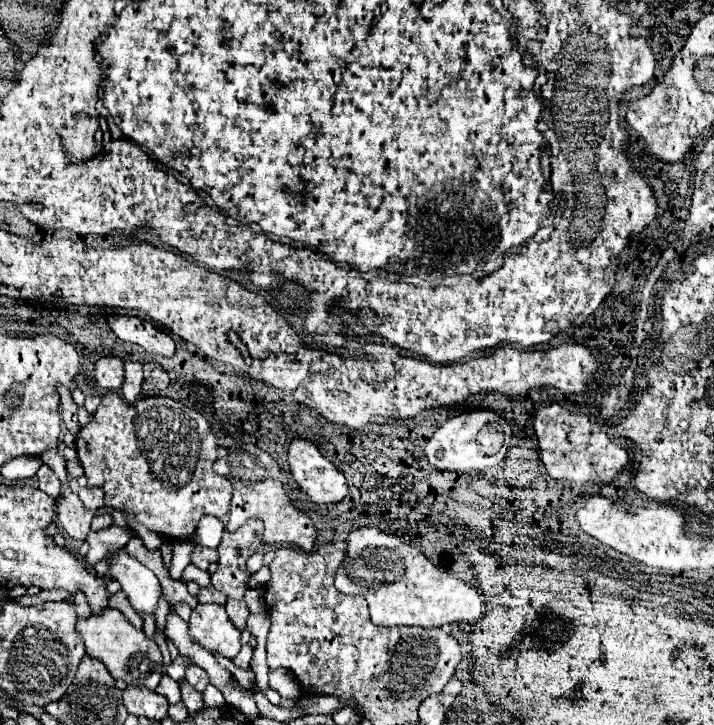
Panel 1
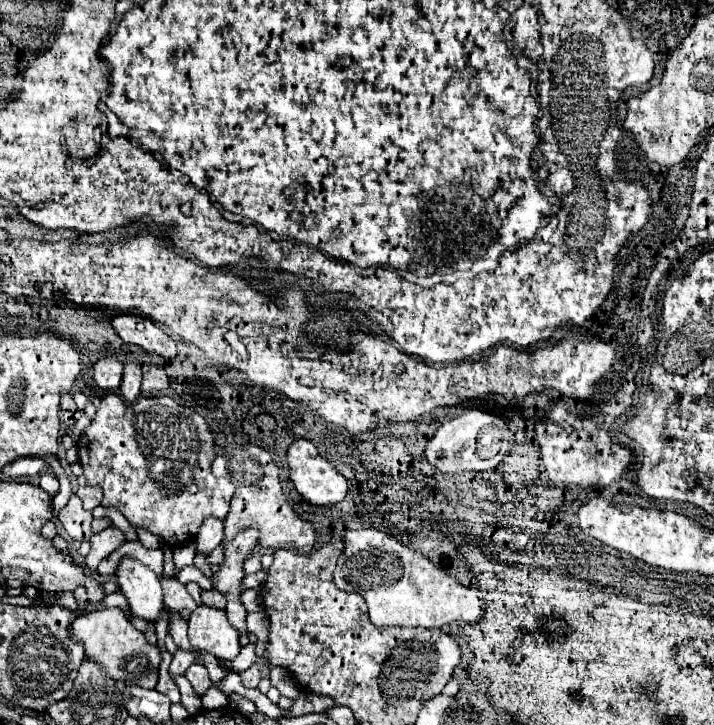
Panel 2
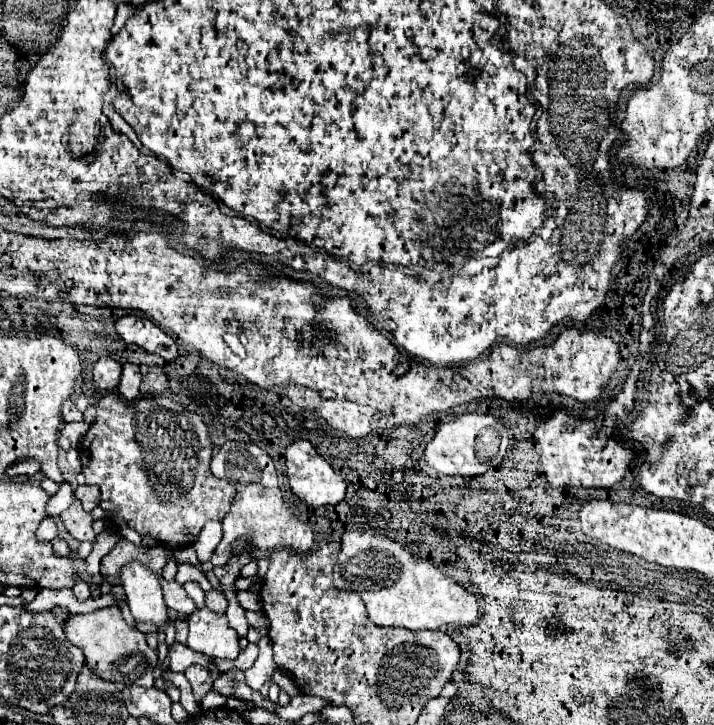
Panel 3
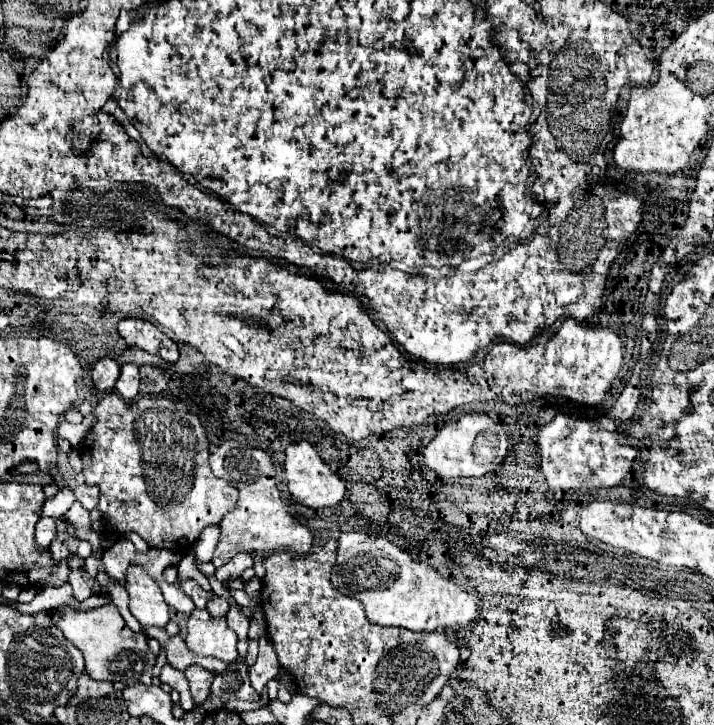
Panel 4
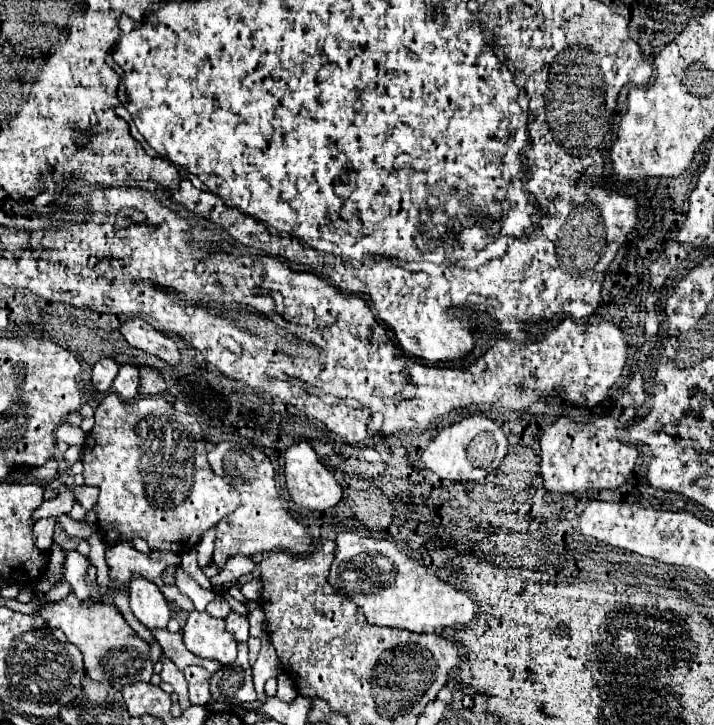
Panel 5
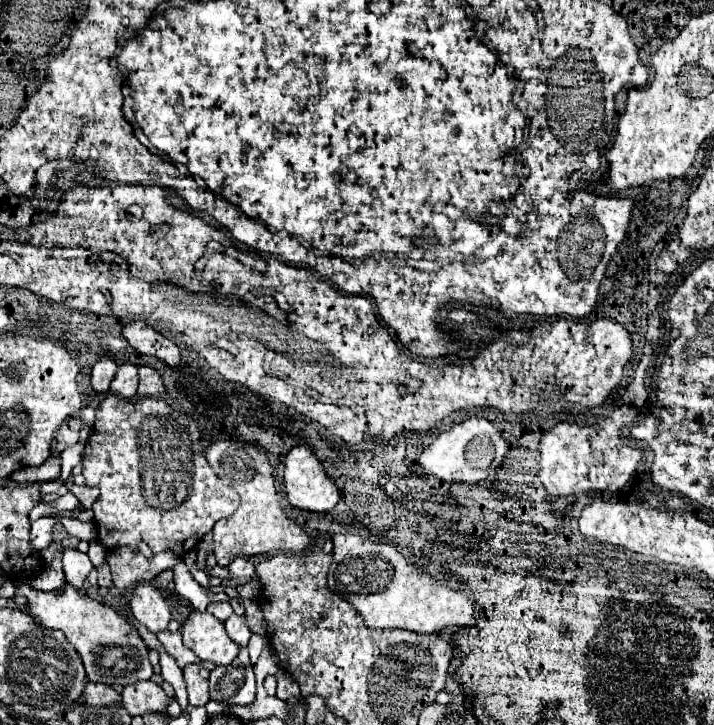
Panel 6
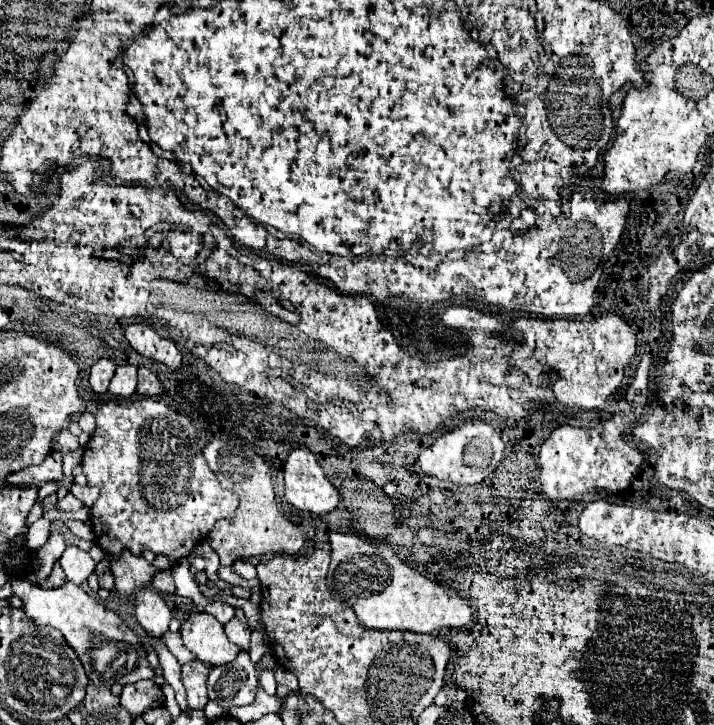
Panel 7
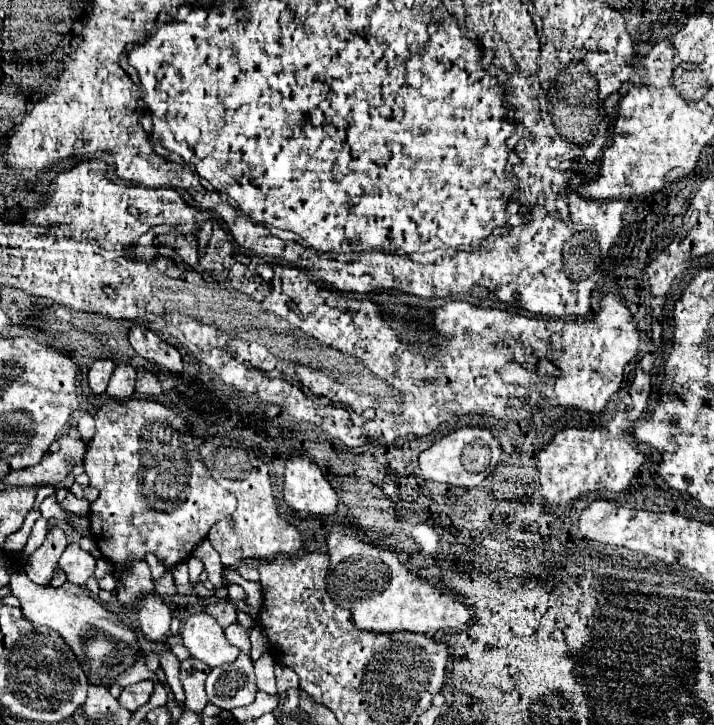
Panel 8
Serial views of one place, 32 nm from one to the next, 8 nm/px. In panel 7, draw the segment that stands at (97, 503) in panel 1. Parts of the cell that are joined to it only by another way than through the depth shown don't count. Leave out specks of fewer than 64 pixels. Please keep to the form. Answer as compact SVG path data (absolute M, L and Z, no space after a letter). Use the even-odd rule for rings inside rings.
M72 484L72 486L70 486L70 492L72 492L86 508L90 508L90 506L96 502L96 498L98 498L98 488L92 488L92 486Z

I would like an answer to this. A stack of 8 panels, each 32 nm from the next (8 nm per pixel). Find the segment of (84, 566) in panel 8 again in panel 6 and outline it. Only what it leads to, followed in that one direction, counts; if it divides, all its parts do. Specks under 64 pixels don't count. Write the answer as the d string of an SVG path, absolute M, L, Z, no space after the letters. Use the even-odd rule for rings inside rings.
M76 548L64 550L62 564L64 564L66 582L70 586L74 586L82 596L86 596L88 594L88 590L86 590L86 578L88 578L88 572L92 570L92 562L90 562L88 554L78 552Z

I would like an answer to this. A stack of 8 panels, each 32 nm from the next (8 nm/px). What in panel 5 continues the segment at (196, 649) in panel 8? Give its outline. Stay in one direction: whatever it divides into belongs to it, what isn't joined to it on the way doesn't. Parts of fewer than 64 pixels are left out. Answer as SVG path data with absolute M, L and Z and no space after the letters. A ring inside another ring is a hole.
M190 612L184 626L184 644L202 658L214 658L222 664L236 660L236 640L226 630L226 622L212 618L208 612Z

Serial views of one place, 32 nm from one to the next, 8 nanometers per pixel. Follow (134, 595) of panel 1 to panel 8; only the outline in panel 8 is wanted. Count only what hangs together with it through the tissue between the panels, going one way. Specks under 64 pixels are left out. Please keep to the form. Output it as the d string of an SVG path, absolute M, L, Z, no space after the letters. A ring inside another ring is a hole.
M144 594L138 600L138 622L142 626L142 632L150 642L166 640L170 630L172 612L168 606L164 606L162 598L158 594Z

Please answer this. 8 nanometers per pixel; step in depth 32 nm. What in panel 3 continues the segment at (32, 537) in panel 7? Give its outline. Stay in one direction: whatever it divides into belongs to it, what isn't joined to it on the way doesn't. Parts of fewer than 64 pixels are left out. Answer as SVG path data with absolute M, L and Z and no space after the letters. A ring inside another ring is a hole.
M46 518L38 528L38 536L42 542L50 542L56 536L56 522L52 518Z

